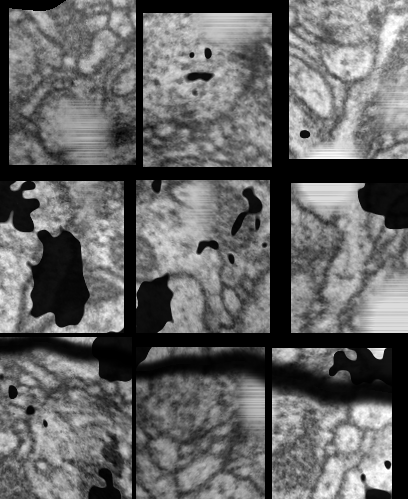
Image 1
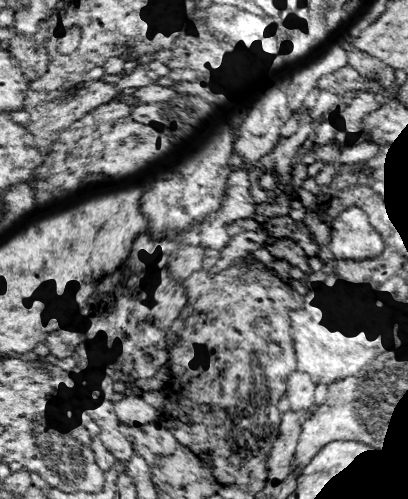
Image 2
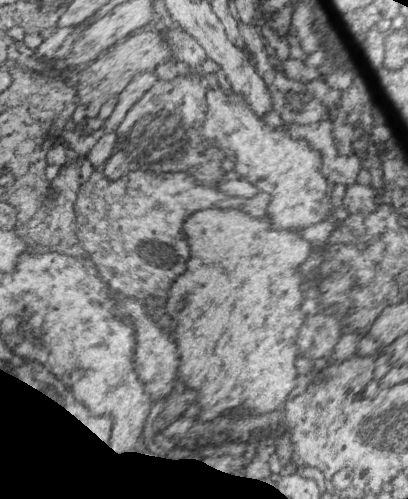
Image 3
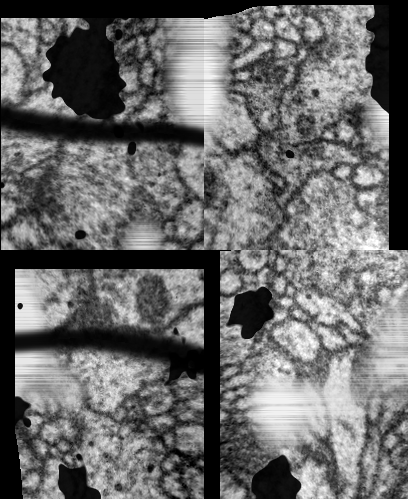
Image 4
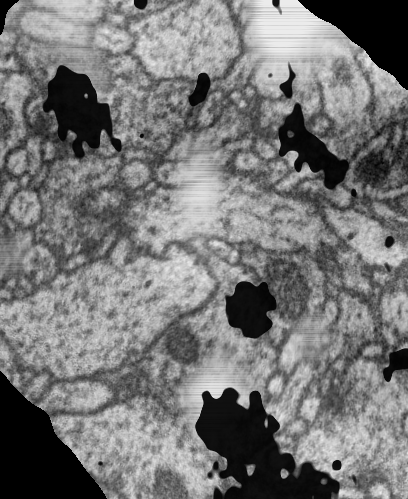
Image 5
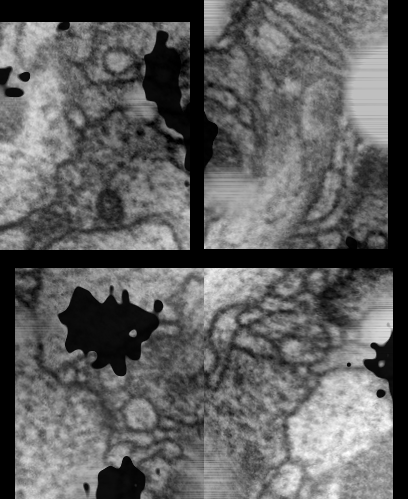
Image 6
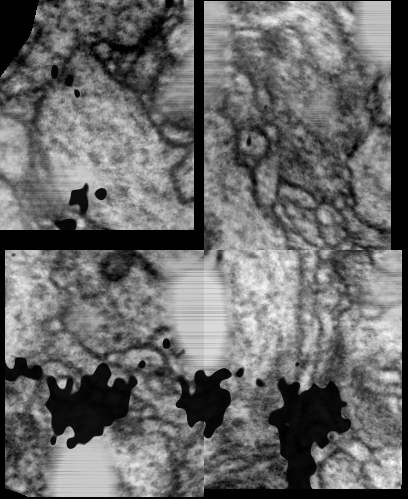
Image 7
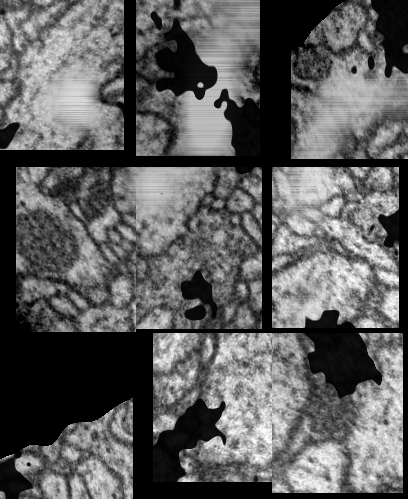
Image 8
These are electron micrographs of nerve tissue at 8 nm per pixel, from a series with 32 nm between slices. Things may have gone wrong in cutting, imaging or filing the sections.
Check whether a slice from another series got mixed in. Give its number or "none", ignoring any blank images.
none

